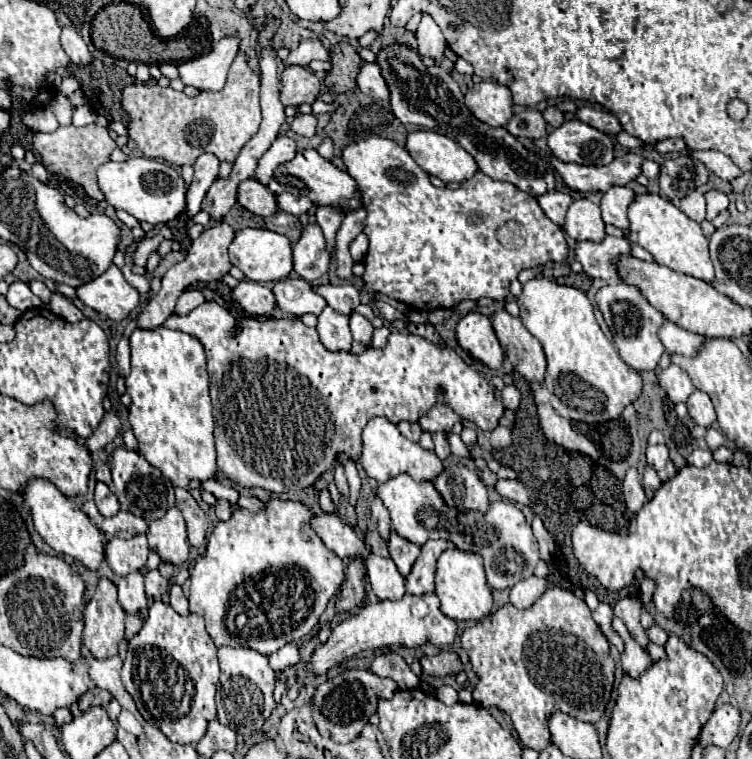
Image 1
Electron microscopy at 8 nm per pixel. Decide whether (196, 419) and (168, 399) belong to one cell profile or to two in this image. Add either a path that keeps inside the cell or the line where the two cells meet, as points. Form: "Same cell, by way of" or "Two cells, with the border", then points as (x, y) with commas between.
Same cell, by way of (190, 420), (169, 412)

